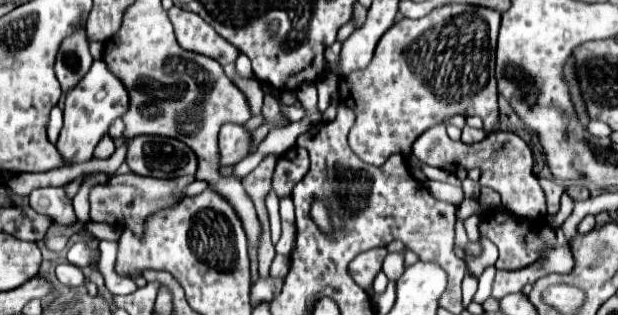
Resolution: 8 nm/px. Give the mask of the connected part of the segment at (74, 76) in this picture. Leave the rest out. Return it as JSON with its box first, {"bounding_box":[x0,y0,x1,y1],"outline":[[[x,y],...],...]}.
{"bounding_box":[54,28,92,92],"outline":[[[78,28],[70,36],[66,36],[58,48],[54,70],[62,86],[62,92],[72,88],[72,84],[78,84],[82,76],[88,72],[90,64],[92,64],[92,56],[88,50],[86,32]]]}

